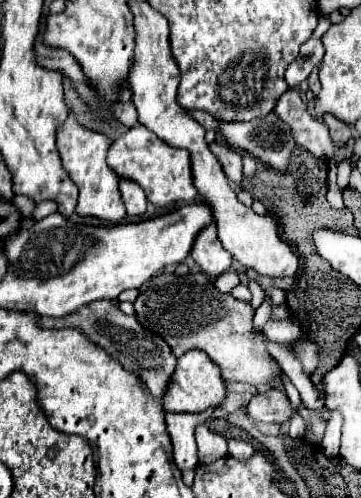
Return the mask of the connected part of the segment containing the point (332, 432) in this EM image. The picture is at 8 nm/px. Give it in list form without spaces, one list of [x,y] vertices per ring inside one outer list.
[[[338,411],[330,413],[330,421],[326,423],[326,435],[322,439],[322,449],[326,453],[326,457],[334,457],[338,455],[340,449],[340,435],[342,435],[342,415],[338,415]]]

